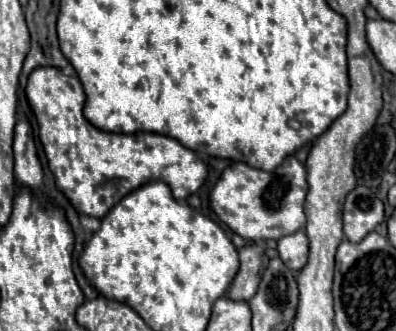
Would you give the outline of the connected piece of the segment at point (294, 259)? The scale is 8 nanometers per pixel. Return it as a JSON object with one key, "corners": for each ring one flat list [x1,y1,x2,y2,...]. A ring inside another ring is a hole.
{"corners":[[297,231,293,235,285,235,277,241,277,251,281,261,291,271,301,271,309,259,309,239,305,231]]}

